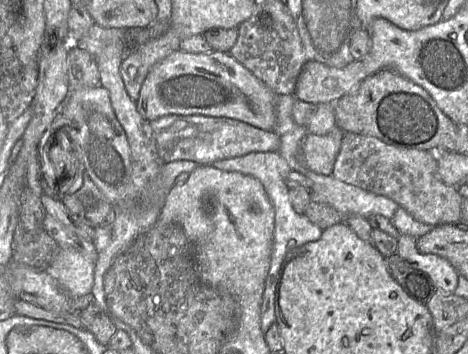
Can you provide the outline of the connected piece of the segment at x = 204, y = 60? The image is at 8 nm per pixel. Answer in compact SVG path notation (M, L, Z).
M176 50L151 68L136 107L148 122L171 114L202 115L230 118L263 130L274 130L276 97L276 93L229 53L212 50L195 54Z

